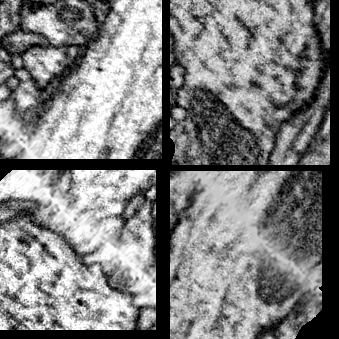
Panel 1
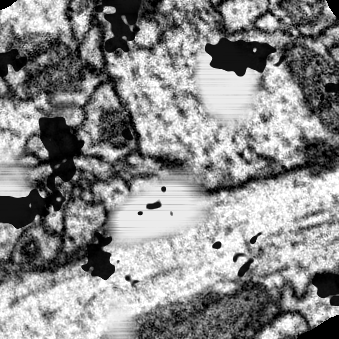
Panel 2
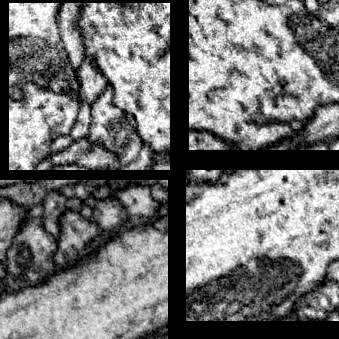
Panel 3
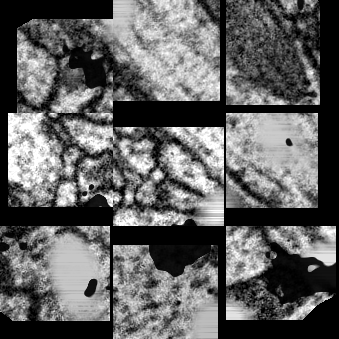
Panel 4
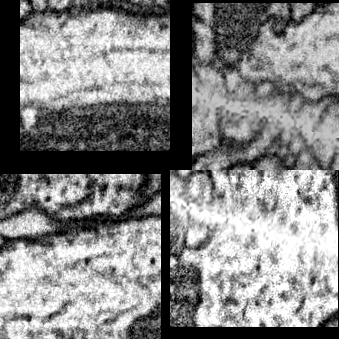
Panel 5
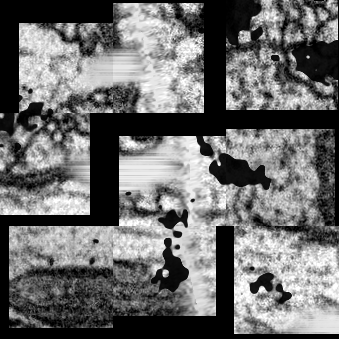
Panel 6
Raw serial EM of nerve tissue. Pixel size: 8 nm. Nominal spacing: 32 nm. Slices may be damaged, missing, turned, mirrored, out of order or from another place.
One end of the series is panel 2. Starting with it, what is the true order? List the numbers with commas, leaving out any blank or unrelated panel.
2, 6, 5, 3, 1, 4

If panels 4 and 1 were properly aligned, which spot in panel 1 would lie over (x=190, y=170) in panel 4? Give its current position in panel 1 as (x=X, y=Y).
(x=178, y=193)

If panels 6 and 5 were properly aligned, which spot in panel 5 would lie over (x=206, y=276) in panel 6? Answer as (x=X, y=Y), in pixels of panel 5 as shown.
(x=123, y=298)

